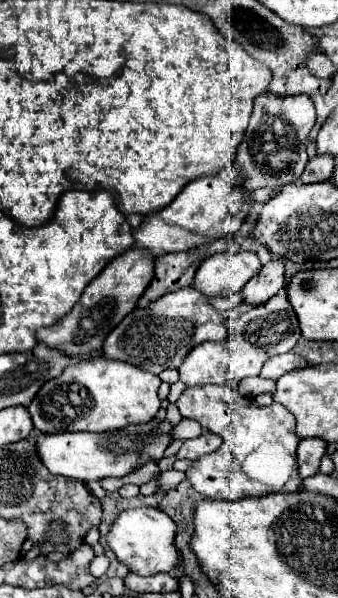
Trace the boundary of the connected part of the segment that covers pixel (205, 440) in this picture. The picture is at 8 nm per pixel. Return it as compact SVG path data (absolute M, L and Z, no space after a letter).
M203 432L199 438L193 440L185 440L181 450L177 452L177 458L185 458L185 460L197 460L205 454L215 452L221 446L221 438L211 434L211 432Z

